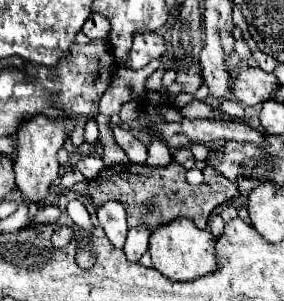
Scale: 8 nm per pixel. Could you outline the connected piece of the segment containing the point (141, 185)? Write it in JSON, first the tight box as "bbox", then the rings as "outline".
{"bbox":[90,163,240,229],"outline":[[[170,163],[166,167],[150,167],[150,165],[110,165],[104,167],[98,177],[90,181],[90,199],[96,207],[100,207],[106,201],[120,201],[126,205],[128,211],[128,225],[138,227],[142,223],[150,227],[158,227],[164,223],[174,221],[176,217],[192,219],[200,229],[206,229],[210,213],[240,195],[236,183],[230,183],[230,179],[222,177],[212,167],[206,167],[204,181],[198,187],[192,187],[186,181],[186,169],[178,163]]]}

